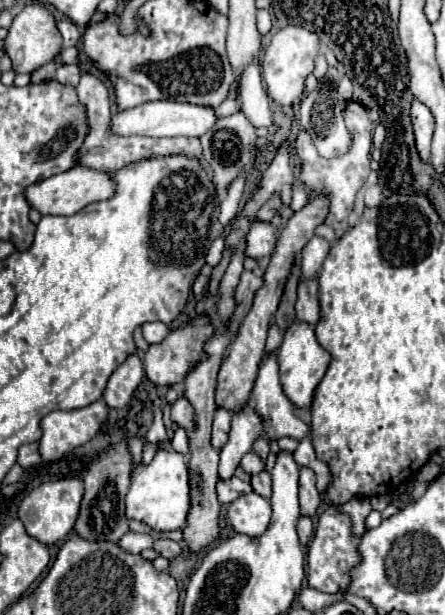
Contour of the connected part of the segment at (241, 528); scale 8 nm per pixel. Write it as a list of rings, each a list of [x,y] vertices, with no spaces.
[[[256,492],[238,496],[228,506],[228,520],[240,534],[262,536],[270,524],[270,502]]]

